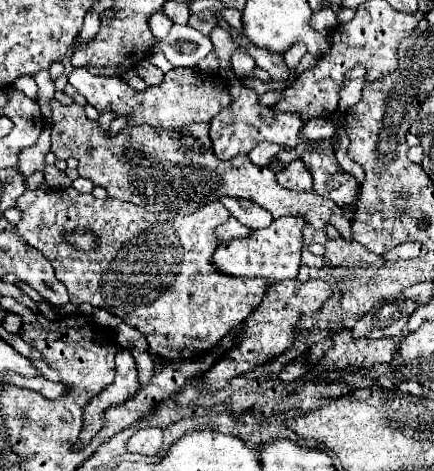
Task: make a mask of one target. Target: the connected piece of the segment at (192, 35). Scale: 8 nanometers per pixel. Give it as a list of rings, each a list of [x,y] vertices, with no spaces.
[[[173,25],[165,41],[161,41],[161,49],[175,67],[195,67],[211,53],[213,43],[189,25]]]

